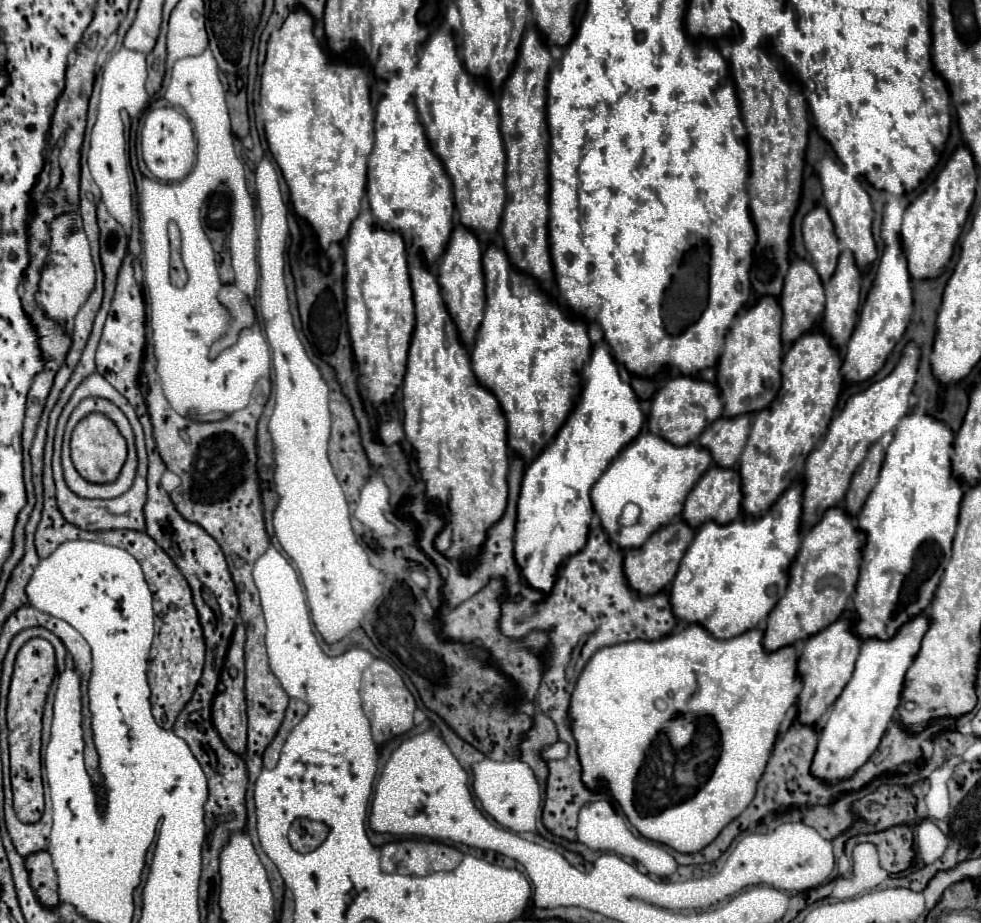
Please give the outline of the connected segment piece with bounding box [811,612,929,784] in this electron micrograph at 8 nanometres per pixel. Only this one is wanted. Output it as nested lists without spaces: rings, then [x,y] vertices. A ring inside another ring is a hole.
[[[921,612],[917,614],[917,618],[913,618],[913,622],[901,626],[901,630],[897,630],[891,640],[867,638],[861,644],[861,654],[855,662],[855,672],[841,696],[835,700],[827,724],[821,730],[819,748],[811,766],[811,772],[815,776],[825,778],[829,784],[835,784],[837,780],[853,776],[877,750],[883,734],[889,728],[895,708],[901,702],[905,672],[917,656],[921,638],[927,628],[929,618]]]

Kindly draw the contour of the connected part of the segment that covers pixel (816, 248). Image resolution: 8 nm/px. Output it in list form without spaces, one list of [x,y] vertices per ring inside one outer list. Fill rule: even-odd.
[[[815,206],[803,218],[803,240],[809,252],[811,264],[815,266],[821,280],[827,282],[833,276],[841,248],[825,206]]]

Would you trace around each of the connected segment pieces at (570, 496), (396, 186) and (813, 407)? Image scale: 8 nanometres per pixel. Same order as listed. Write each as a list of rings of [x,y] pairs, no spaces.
[[[607,344],[593,346],[589,360],[585,362],[585,370],[581,370],[581,392],[577,396],[573,414],[565,420],[565,426],[555,434],[553,442],[527,466],[521,494],[519,494],[519,506],[517,506],[517,530],[515,530],[515,560],[521,568],[521,576],[527,584],[533,588],[549,594],[553,588],[559,564],[577,554],[587,542],[589,522],[593,516],[593,504],[591,504],[591,486],[597,482],[597,478],[605,472],[607,464],[629,444],[637,434],[641,432],[645,424],[645,414],[641,410],[641,400],[633,392],[629,384],[623,384],[619,378],[617,362],[609,350]]]
[[[381,98],[375,114],[375,146],[367,166],[367,200],[375,224],[403,232],[423,258],[433,264],[447,248],[455,226],[451,208],[451,180],[433,152],[425,128],[411,102],[389,102]]]
[[[821,330],[797,338],[787,350],[781,366],[783,384],[775,400],[753,416],[751,434],[743,448],[739,466],[743,480],[743,512],[763,514],[803,474],[809,452],[823,438],[841,390],[841,352],[829,346]]]

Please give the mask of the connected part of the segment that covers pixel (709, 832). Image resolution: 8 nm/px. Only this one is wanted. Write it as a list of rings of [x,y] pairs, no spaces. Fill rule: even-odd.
[[[691,624],[689,628],[685,628],[677,634],[665,636],[657,642],[623,642],[623,644],[617,644],[617,646],[601,648],[599,652],[593,654],[593,658],[587,662],[585,670],[581,672],[579,682],[573,690],[571,710],[569,710],[569,716],[573,720],[573,736],[577,740],[579,758],[581,758],[581,766],[583,766],[583,782],[585,782],[585,786],[595,788],[595,784],[599,780],[603,780],[609,786],[611,796],[619,802],[625,816],[641,832],[641,836],[645,836],[653,842],[661,842],[665,846],[671,846],[677,852],[685,852],[685,854],[699,852],[707,844],[711,844],[717,838],[717,834],[751,804],[751,800],[755,796],[757,782],[761,780],[761,776],[765,772],[767,760],[769,760],[773,744],[777,740],[781,720],[785,718],[785,712],[789,710],[789,706],[795,704],[799,690],[801,690],[801,684],[803,684],[803,678],[797,672],[795,644],[783,646],[775,652],[767,652],[765,646],[763,646],[763,630],[759,630],[759,628],[747,630],[739,636],[735,636],[735,638],[729,638],[729,640],[717,640],[703,626]],[[703,718],[713,720],[713,726],[715,726],[715,732],[705,734],[705,738],[709,740],[707,750],[705,750],[705,766],[701,766],[703,754],[695,754],[695,752],[689,754],[689,750],[687,750],[695,740],[697,722],[703,720]]]

